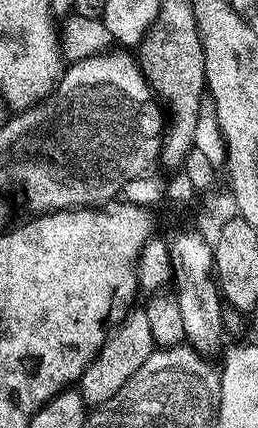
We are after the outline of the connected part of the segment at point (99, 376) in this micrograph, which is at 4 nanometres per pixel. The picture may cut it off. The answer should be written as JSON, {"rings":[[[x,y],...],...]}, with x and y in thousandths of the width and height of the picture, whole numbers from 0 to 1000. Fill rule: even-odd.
{"rings":[[[566,722],[496,724],[457,762],[419,778],[376,832],[337,853],[329,869],[302,888],[298,909],[341,951],[380,953],[403,949],[422,935],[438,935],[438,925],[453,925],[453,916],[484,907],[484,897],[531,869],[531,860],[547,860],[547,850],[578,841],[578,832],[605,813],[593,776],[578,769],[578,738]]]}

